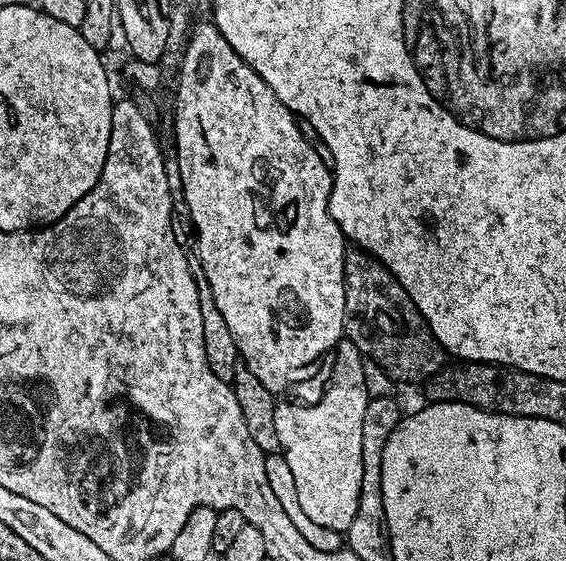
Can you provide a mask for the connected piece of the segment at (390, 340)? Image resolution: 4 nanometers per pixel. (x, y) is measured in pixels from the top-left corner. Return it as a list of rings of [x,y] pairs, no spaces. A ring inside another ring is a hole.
[[[348,248],[344,252],[344,333],[360,349],[361,354],[375,360],[396,384],[423,383],[446,365],[444,345],[436,339],[406,288],[402,288],[400,281],[373,254],[367,254],[359,248]]]

